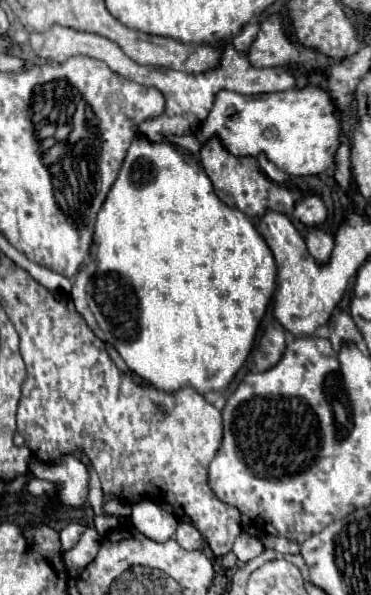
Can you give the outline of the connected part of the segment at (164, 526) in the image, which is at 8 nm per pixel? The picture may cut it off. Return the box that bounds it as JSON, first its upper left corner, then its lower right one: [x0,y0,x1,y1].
[132,499,178,541]

